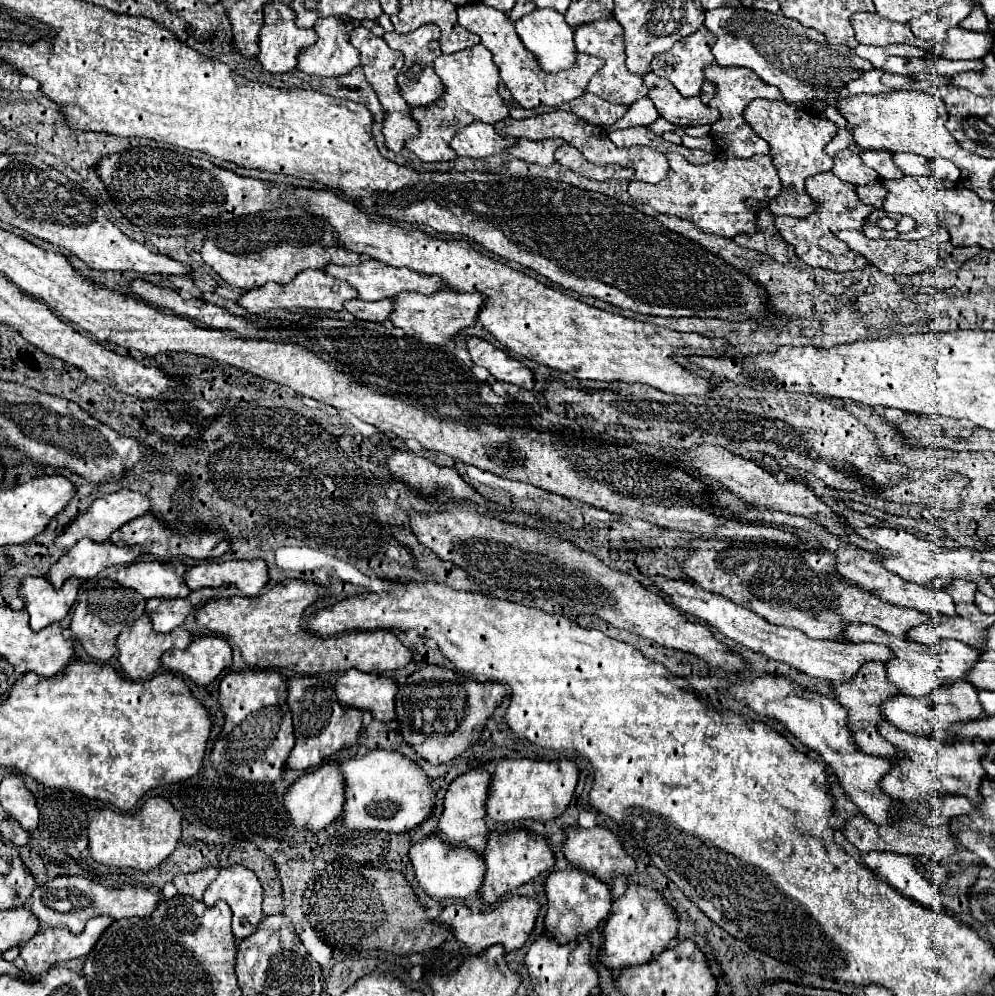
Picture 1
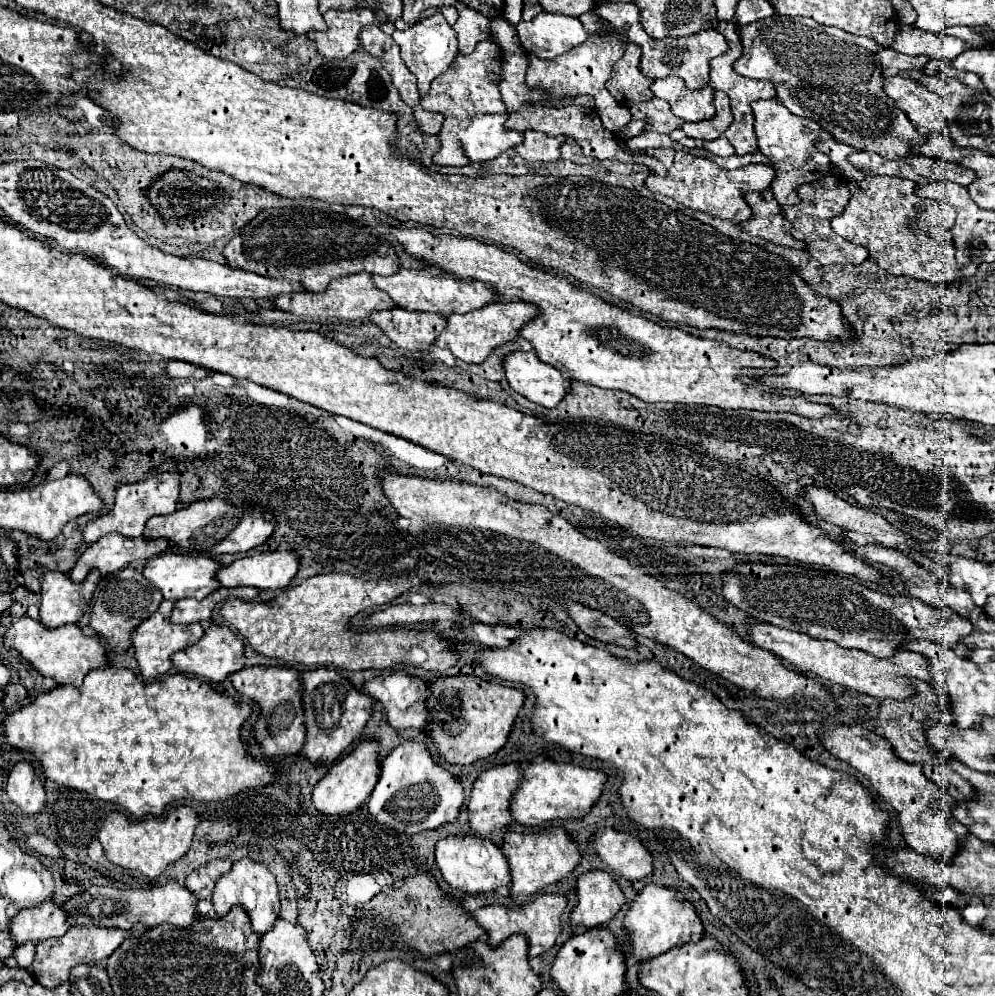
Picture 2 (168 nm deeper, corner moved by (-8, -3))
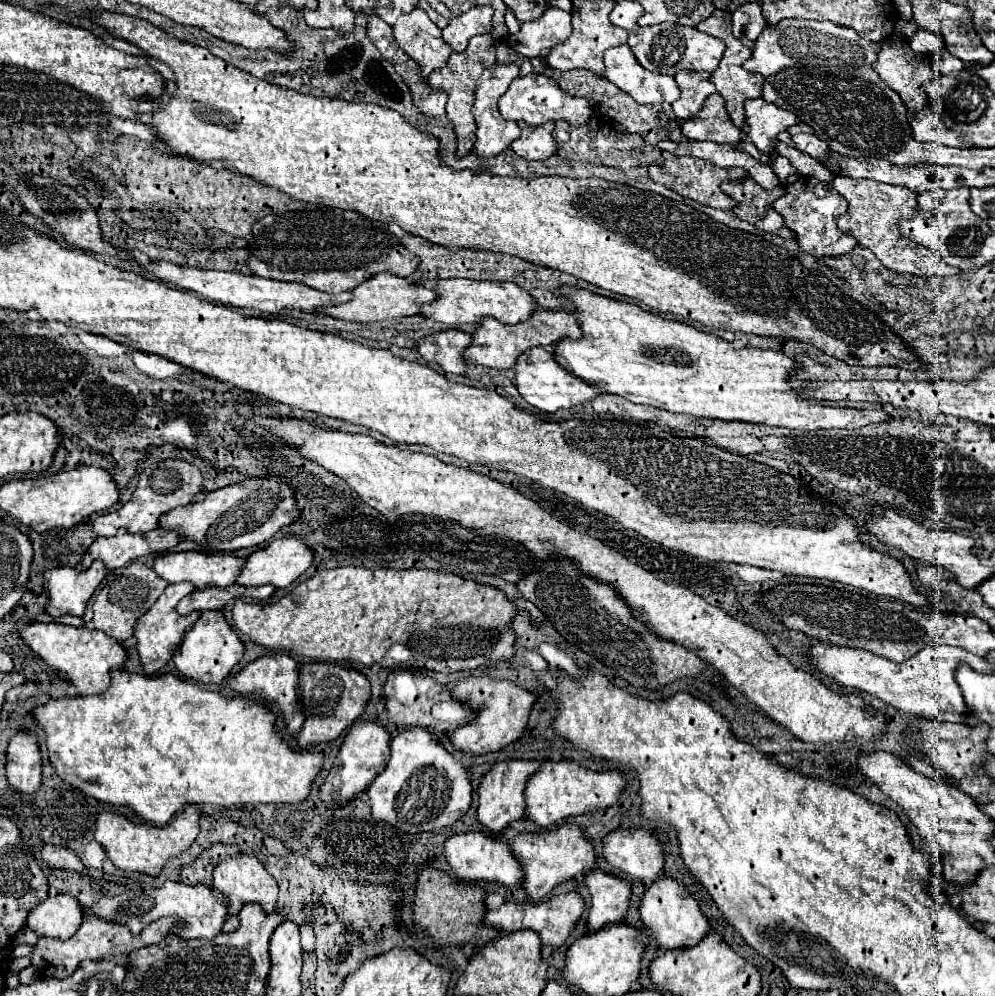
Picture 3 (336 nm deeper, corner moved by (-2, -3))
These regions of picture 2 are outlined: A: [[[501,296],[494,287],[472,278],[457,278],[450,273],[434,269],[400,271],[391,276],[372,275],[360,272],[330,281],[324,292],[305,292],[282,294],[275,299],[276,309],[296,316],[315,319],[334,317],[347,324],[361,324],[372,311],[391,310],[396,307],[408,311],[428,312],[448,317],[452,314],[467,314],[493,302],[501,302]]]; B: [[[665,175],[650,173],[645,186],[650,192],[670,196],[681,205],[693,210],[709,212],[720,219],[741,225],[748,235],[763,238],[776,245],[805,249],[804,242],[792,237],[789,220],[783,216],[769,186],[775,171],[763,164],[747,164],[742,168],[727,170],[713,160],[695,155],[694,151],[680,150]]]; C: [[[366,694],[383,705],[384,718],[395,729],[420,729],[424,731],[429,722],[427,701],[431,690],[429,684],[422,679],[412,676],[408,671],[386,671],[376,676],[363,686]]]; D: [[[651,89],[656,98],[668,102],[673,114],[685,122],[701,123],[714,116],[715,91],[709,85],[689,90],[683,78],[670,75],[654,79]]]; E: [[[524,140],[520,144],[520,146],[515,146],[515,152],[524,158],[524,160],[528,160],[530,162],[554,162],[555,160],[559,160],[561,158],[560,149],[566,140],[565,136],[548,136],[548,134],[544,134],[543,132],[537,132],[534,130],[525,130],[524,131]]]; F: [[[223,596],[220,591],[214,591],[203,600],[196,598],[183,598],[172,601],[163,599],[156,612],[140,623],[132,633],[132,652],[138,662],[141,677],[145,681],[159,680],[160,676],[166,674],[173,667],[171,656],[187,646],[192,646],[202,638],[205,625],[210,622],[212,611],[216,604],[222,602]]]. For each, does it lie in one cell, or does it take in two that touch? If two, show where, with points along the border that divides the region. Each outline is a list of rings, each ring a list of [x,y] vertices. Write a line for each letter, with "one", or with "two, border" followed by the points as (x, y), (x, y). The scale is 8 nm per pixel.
A: two, border (373, 275), (371, 277), (373, 283), (382, 289), (397, 306)
B: two, border (768, 187), (761, 191), (748, 191), (743, 196), (751, 215), (741, 224)
C: one
D: one
E: one
F: two, border (175, 601), (170, 612), (170, 618), (173, 622), (186, 624), (198, 621), (205, 624)

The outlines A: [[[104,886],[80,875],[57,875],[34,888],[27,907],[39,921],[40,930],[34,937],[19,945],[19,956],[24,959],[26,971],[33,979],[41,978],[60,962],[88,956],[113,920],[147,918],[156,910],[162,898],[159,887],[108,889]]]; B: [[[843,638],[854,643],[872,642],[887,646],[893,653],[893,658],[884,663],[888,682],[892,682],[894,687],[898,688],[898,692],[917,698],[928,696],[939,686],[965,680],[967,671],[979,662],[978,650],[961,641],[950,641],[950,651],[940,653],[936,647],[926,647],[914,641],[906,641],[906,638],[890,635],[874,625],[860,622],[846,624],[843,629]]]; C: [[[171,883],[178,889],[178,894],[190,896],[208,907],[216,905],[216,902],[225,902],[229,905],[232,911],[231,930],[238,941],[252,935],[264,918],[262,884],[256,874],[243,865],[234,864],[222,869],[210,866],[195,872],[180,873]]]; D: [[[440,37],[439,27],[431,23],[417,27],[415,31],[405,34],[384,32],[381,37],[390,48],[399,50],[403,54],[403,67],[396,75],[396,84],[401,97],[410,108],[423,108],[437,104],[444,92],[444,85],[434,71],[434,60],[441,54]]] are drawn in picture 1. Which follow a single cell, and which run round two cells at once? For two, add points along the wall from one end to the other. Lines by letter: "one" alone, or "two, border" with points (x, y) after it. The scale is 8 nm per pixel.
A: two, border (113, 919), (106, 915), (93, 916), (78, 933), (73, 933), (65, 926), (40, 929)
B: one
C: two, border (219, 869), (215, 878), (203, 891), (203, 901)
D: one

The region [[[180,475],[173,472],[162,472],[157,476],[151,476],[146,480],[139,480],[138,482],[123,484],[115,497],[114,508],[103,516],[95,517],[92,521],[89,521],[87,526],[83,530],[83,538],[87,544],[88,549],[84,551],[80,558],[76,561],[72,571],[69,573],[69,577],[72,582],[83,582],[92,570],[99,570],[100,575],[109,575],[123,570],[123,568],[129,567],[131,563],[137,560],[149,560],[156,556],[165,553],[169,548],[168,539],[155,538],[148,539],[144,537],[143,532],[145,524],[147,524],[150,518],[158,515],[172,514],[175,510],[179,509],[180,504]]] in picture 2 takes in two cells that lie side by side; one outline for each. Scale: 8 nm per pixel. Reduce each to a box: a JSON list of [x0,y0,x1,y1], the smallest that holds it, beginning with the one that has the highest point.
[[83,472,180,544],[69,532,169,583]]

